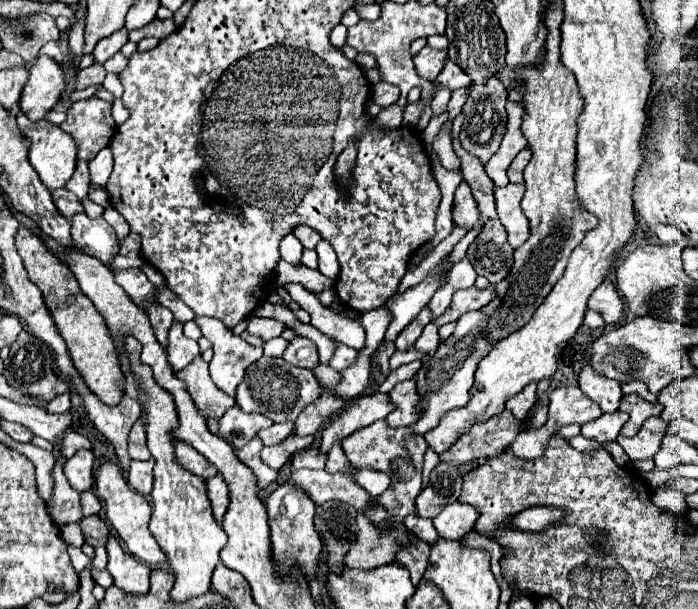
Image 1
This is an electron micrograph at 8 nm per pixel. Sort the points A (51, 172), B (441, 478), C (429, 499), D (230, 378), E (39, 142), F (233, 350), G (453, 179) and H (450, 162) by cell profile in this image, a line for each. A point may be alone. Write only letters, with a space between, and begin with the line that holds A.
A E
B C
D F
G
H

